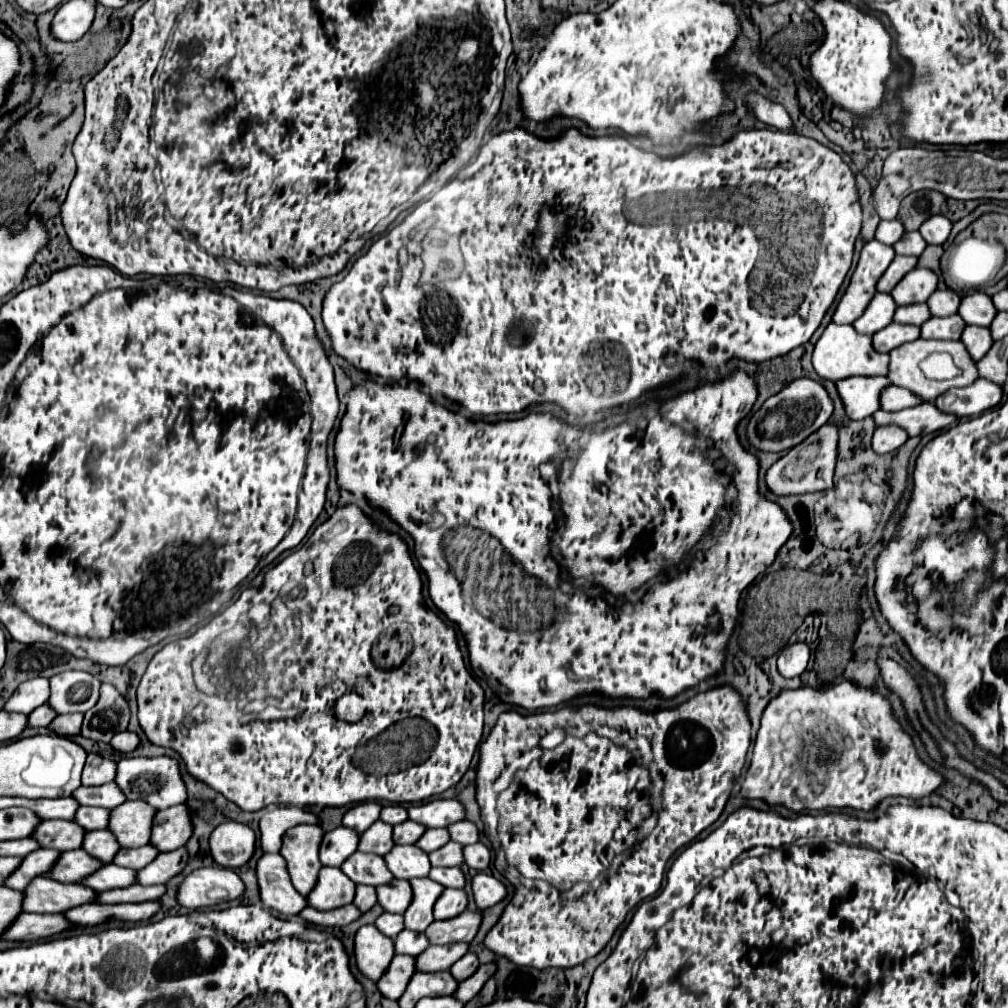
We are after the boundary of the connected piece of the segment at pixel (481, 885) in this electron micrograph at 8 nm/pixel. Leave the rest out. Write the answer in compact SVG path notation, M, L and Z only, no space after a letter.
M476 873L472 877L472 893L478 909L488 909L506 897L506 887L498 879L486 873Z

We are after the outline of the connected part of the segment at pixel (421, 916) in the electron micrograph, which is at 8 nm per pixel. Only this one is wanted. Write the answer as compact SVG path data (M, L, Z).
M428 877L412 879L410 885L412 885L412 905L408 905L408 909L404 911L404 927L420 933L434 921L432 907L444 887Z

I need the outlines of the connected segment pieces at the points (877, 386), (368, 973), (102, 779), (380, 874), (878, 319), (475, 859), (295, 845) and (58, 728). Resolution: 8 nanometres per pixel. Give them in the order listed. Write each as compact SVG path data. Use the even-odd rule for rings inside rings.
M848 377L836 381L836 391L842 399L846 417L864 419L878 411L878 395L886 385L890 385L886 377Z
M364 925L354 937L354 957L360 973L372 981L378 981L394 957L392 939L384 937L374 925Z
M88 753L86 765L82 771L82 785L104 785L114 779L116 763L110 759L104 759L96 753Z
M354 853L344 861L344 865L340 869L354 883L372 885L372 887L386 885L394 879L392 873L388 871L384 859L380 855L372 855L372 853Z
M876 293L872 301L868 303L868 309L852 323L852 327L858 333L874 335L878 329L884 329L888 323L892 323L892 315L896 311L896 303L888 293Z
M472 843L464 847L464 863L478 871L490 865L490 849L484 843Z
M296 825L282 837L280 855L286 859L286 869L294 889L308 895L316 885L320 861L318 847L322 841L322 829L318 825Z
M70 713L70 715L58 715L56 721L52 721L52 725L48 725L48 729L54 731L56 735L74 737L80 733L80 725L82 725L82 715Z

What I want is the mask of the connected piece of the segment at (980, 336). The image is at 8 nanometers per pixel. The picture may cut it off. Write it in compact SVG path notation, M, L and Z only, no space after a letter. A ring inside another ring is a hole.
M966 325L960 341L964 343L964 347L968 349L968 353L974 361L980 361L986 355L986 351L992 347L992 337L990 337L988 327Z

